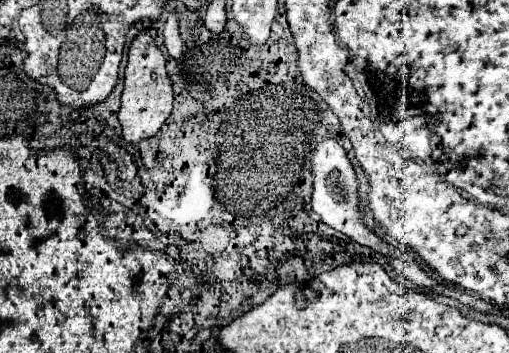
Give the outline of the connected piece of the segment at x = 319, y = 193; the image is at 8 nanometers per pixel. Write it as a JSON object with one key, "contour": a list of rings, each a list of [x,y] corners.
{"contour":[[[325,139],[317,145],[315,153],[313,153],[313,211],[323,219],[323,223],[327,223],[329,227],[333,227],[335,231],[347,235],[349,239],[365,245],[365,247],[371,247],[373,251],[385,255],[389,259],[389,263],[403,275],[407,277],[409,281],[413,281],[417,287],[423,287],[423,289],[431,289],[435,293],[441,293],[441,295],[447,295],[451,299],[457,299],[461,301],[463,305],[469,305],[471,309],[479,309],[483,313],[489,313],[489,303],[481,301],[477,295],[471,295],[471,293],[465,293],[457,287],[449,287],[449,285],[443,285],[439,283],[437,279],[433,279],[427,271],[421,269],[419,263],[413,261],[413,253],[405,253],[403,249],[387,243],[383,237],[379,237],[373,229],[369,229],[361,217],[361,211],[359,211],[359,193],[357,193],[357,177],[355,177],[355,171],[353,171],[353,165],[351,161],[347,159],[347,153],[345,149],[333,141],[333,139]]]}

